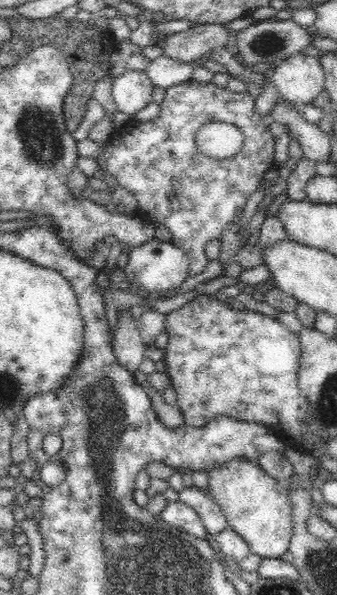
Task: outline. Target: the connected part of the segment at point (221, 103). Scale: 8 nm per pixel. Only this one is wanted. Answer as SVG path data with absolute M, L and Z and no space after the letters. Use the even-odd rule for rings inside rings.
M190 81L168 88L160 104L160 114L153 121L138 121L131 118L124 126L118 128L106 144L104 160L110 175L116 177L117 183L136 197L140 215L153 222L166 226L173 236L172 244L186 253L188 274L190 278L202 274L208 266L206 246L212 240L220 239L224 229L238 218L244 209L246 201L258 188L269 171L277 168L274 160L273 135L262 119L254 110L254 98L248 93L236 94L227 87L221 87L212 81L198 83ZM212 121L222 121L232 124L244 133L244 146L240 154L216 160L203 155L196 149L194 137L202 124Z

